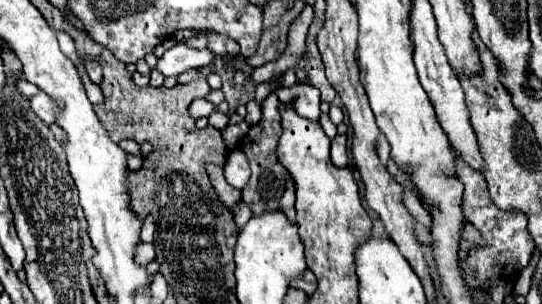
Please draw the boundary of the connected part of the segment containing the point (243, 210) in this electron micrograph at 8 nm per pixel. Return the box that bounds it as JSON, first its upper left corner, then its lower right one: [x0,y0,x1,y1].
[232,200,252,229]

